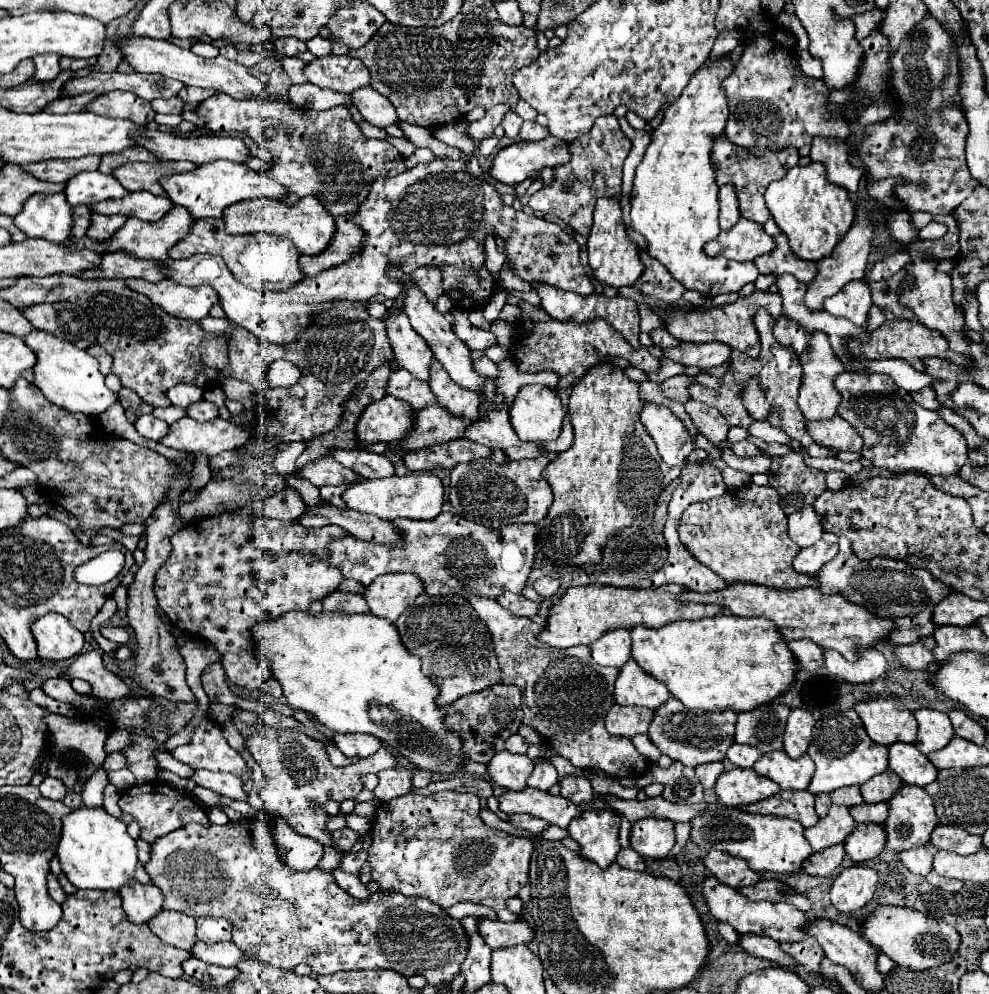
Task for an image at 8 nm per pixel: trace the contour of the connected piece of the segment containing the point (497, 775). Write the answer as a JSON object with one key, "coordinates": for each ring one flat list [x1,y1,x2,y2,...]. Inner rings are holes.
{"coordinates":[[510,751,496,753,494,759,488,763,488,777,498,787,506,791,522,791,526,789,526,779,532,773,534,763,528,755,514,755]]}

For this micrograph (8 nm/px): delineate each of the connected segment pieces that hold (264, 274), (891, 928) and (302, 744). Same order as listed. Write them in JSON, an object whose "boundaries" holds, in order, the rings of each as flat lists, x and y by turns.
{"boundaries":[[[198,219,194,221,188,237,180,243,176,243,170,249,170,259,186,259,196,253,206,255,220,255,228,269,234,273,234,277,244,283,246,287,252,287,256,291,286,291,288,287,294,287,298,281,302,281,302,269,298,269,298,257,300,253,286,237,276,237,270,233,256,233,256,235,228,235,224,231,222,219]],[[878,907,866,919,862,931,864,937,872,945,880,947,882,953,886,953,894,963,916,971,924,971,930,967,944,965,946,961,952,961,958,955,960,947,960,933,952,925,926,917,910,907]],[[264,727,252,737,248,737,248,747,254,755,254,761,260,765,263,776,262,782,254,782,252,790,259,794,264,803,264,810,270,815,286,819,290,829,312,837,324,845,324,859,320,861,320,869,334,871,340,865,344,853,336,851,330,845,326,817,328,813,322,809,322,803,328,799,340,801,348,797,356,797,364,789,360,775,362,773,380,773,382,769,392,769,398,765,394,753,390,753,384,745,370,757,360,759,348,767,334,767,328,761,324,745,312,737,308,737,300,729,272,729]]]}

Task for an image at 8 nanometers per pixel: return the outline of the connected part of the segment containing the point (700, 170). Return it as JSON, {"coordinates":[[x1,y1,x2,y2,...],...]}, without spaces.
{"coordinates":[[710,61,708,67,700,67,694,73,682,95,668,105,662,123,652,133,642,163,636,167,630,197,630,225,646,237,648,255,660,261,686,289,698,291,708,299,722,293,738,293,746,283,754,283,760,275,754,263,712,259,704,253,704,243,716,239,721,232,718,187,714,183,710,155,712,139,724,133,728,121,726,95,720,83,732,71,734,63,730,61]]}

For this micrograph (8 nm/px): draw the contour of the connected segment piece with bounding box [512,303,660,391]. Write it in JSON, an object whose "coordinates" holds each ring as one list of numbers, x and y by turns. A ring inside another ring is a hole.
{"coordinates":[[520,303,518,307,522,309,524,319,516,327,516,335,514,335,514,343,512,343,514,363,518,365,520,371,526,371,526,373,534,373,534,371,542,371,542,369,552,369,552,371,560,373,562,381,556,387,556,391,574,385,574,381,578,377,582,377,590,367,594,367,596,363,600,363,606,357,624,357,630,361,632,367,638,367,644,373,660,371,658,359,654,359,644,347,634,351,630,347,630,343,618,331,614,331,604,319,598,319,594,323,574,325,574,323,560,323,560,321,548,317,542,309,532,307,530,303]]}

